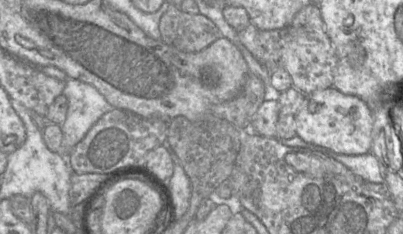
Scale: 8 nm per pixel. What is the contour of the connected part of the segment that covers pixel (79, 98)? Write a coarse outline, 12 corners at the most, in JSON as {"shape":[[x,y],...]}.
{"shape":[[67,79],[61,124],[71,154],[91,127],[114,108],[95,87]]}

